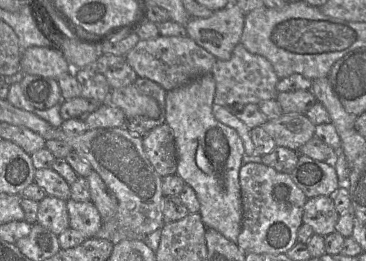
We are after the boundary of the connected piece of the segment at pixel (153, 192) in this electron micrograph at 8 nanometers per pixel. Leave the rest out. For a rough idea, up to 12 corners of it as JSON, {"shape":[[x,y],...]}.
{"shape":[[125,126],[51,139],[70,145],[117,199],[95,237],[163,227],[162,177]]}

